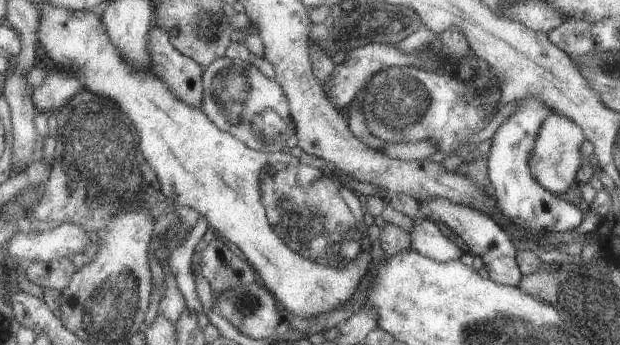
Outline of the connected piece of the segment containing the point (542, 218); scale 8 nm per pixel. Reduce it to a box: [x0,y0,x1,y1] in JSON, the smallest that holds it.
[487,96,582,236]

